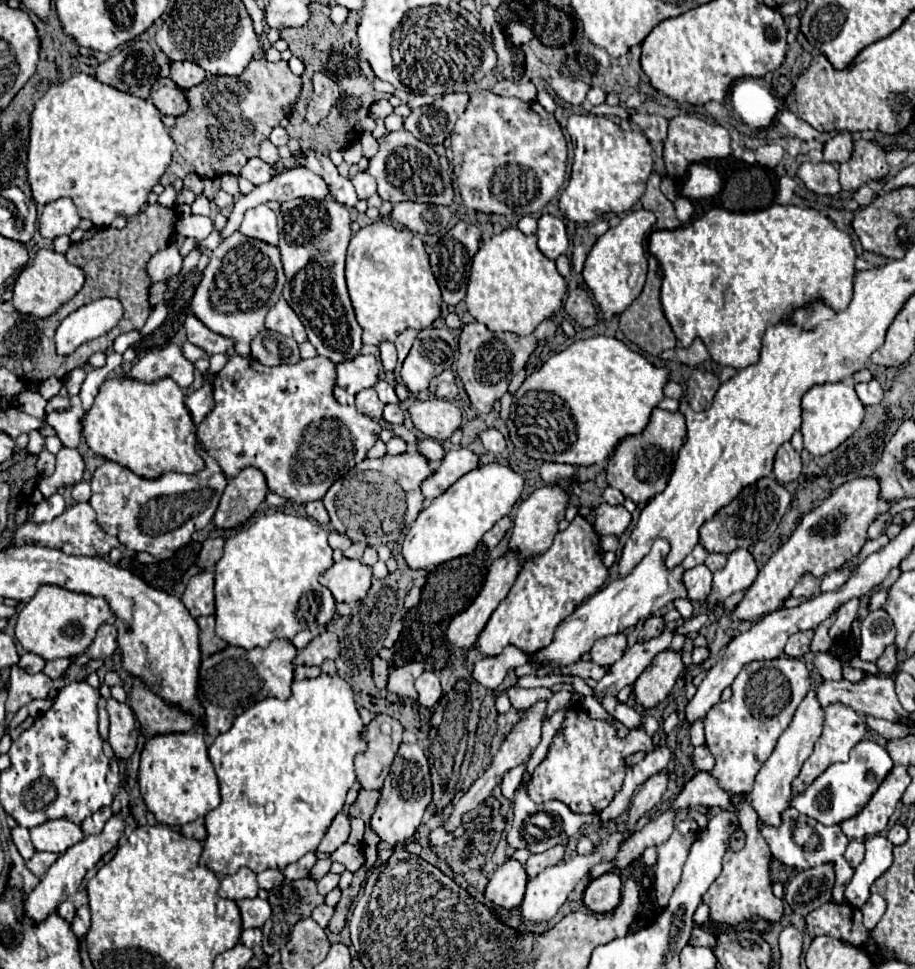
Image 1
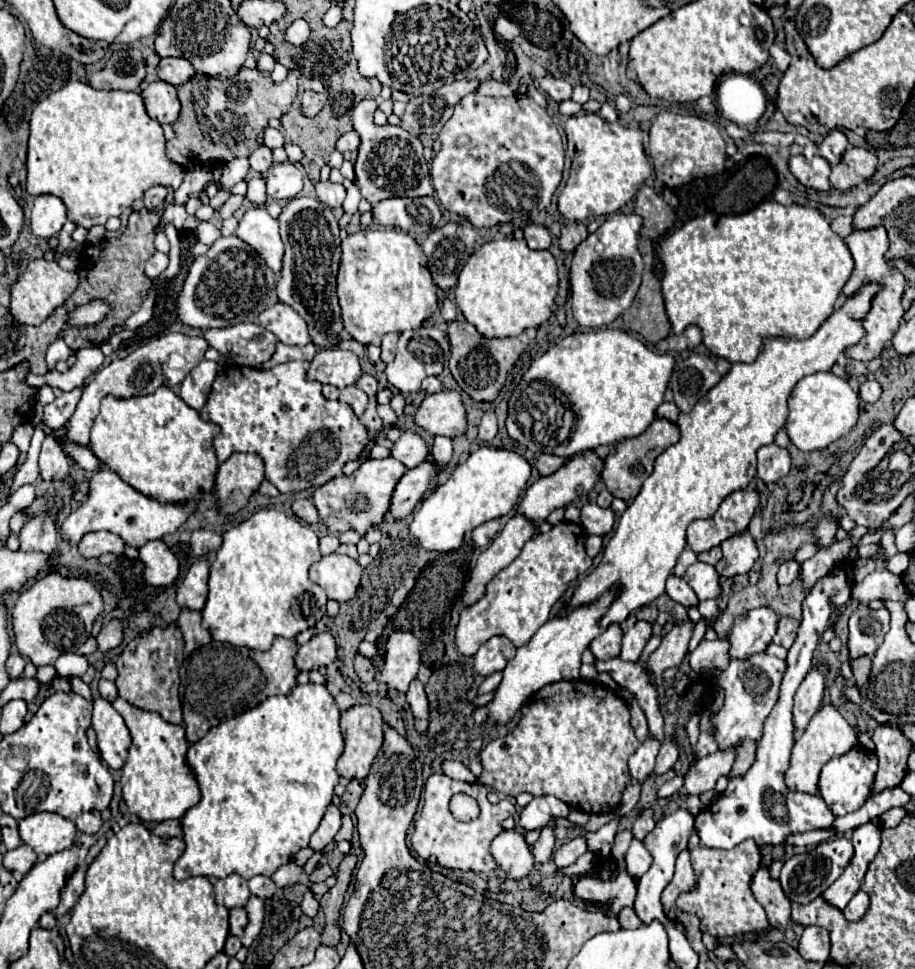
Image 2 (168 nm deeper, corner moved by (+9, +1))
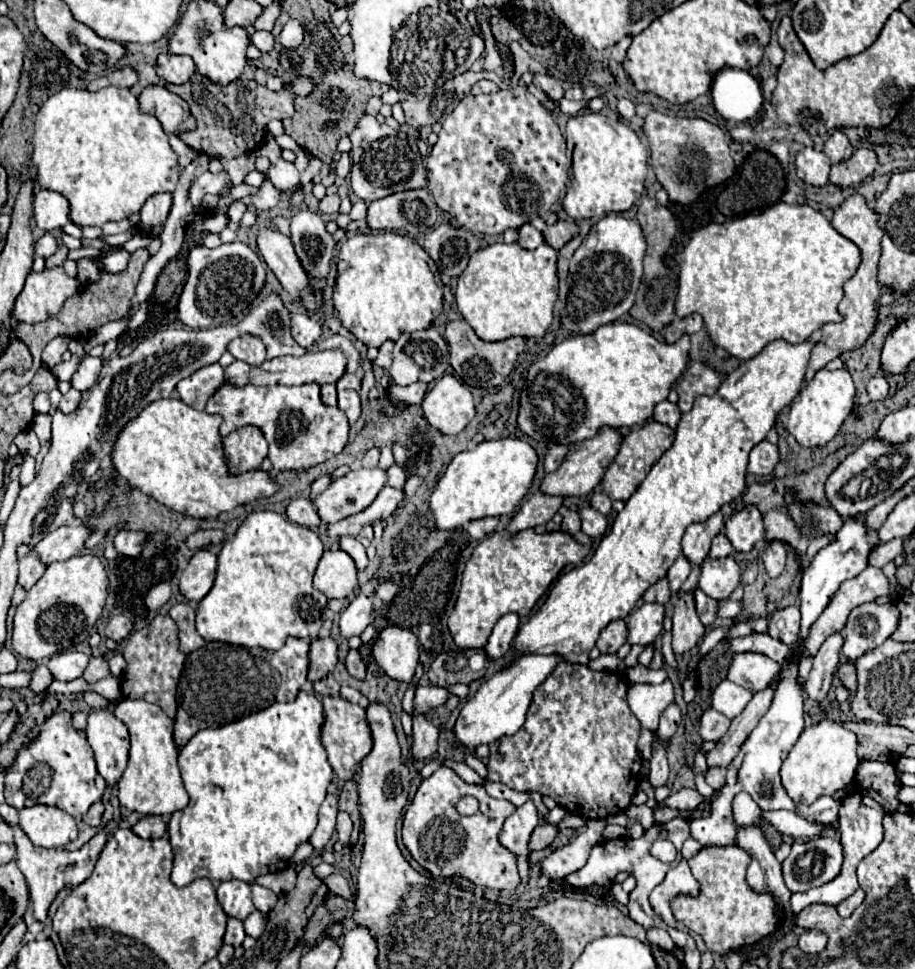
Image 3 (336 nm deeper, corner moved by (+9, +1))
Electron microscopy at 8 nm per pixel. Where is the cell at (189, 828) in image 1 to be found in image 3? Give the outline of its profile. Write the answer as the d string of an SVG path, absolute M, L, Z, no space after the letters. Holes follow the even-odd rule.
M147 815L131 827L143 839L159 839L167 835L167 821L157 815Z

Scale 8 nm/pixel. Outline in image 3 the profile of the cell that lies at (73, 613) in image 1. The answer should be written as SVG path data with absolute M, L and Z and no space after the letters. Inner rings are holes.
M75 555L67 561L55 561L47 567L47 573L27 591L25 601L17 607L13 617L13 649L15 653L39 661L33 669L33 681L29 689L43 693L53 673L47 669L47 661L55 653L73 649L89 639L89 631L99 619L107 599L107 573L95 555Z

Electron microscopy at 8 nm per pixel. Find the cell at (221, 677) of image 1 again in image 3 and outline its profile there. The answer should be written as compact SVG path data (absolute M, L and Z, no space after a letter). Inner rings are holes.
M289 637L279 651L247 649L229 643L207 643L187 655L185 669L179 679L179 707L175 717L177 747L205 727L223 727L251 713L257 713L275 701L293 701L307 681L309 643Z

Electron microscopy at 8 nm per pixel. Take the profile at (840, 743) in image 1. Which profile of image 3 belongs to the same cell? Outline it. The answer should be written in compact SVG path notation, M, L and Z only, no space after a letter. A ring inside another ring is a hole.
M829 717L807 727L781 767L781 779L787 795L803 805L811 805L821 795L835 795L839 789L843 789L843 785L847 785L847 781L853 781L855 777L859 765L855 749L855 735Z

